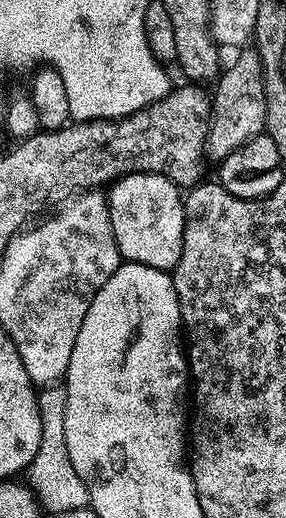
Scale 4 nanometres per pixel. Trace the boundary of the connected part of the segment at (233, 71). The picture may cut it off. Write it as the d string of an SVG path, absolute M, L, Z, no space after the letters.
M252 48L241 49L237 54L240 55L229 66L227 63L226 69L215 79L216 91L213 89L210 94L212 118L208 121L206 150L216 160L234 152L239 146L246 144L246 140L265 133L266 92L260 58Z

